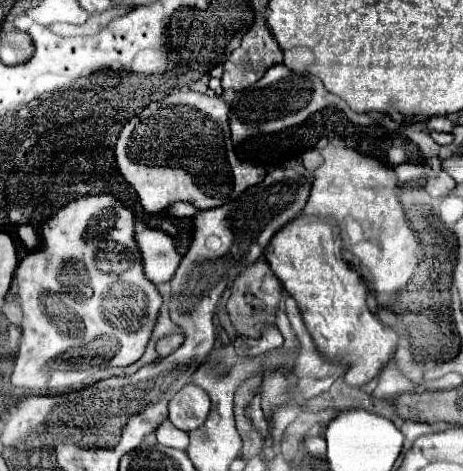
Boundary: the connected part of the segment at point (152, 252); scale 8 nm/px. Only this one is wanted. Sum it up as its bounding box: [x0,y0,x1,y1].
[135,229,181,283]

